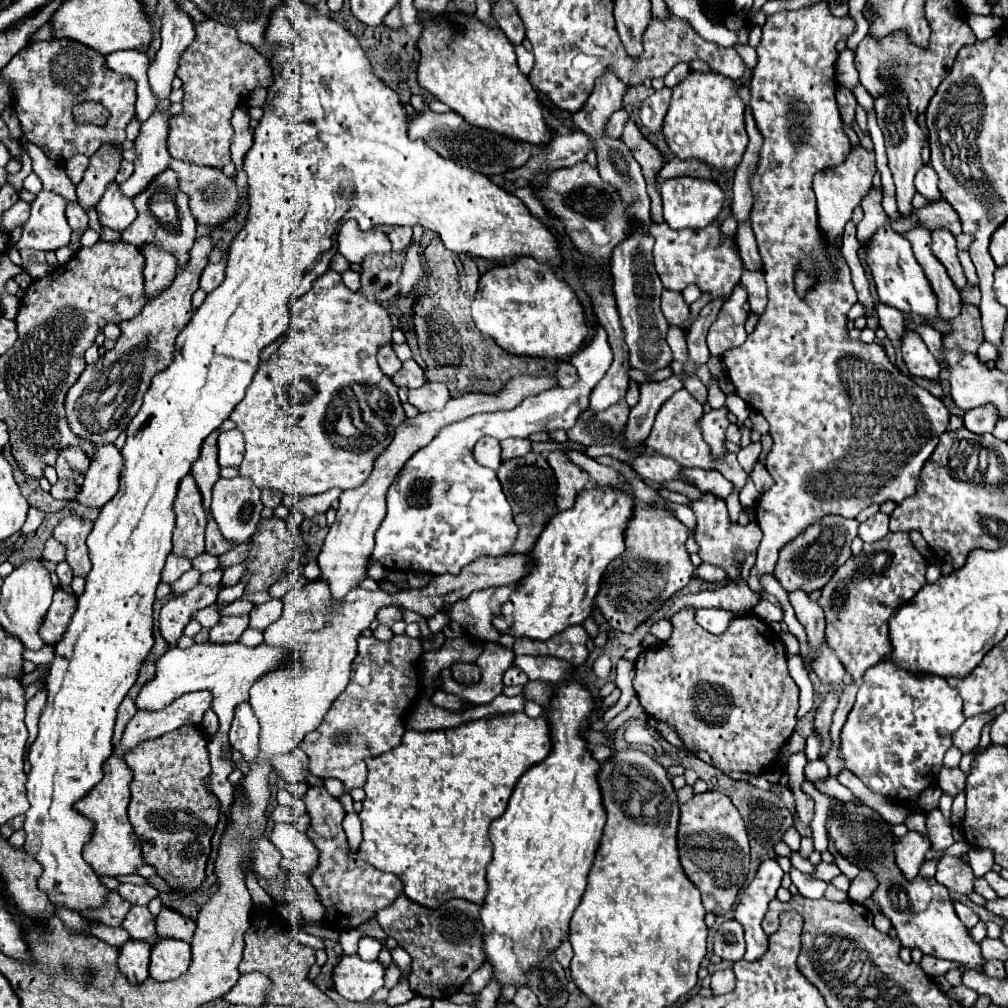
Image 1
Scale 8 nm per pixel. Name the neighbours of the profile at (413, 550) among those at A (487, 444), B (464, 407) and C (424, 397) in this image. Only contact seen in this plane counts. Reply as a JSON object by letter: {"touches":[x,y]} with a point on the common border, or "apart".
{"A":{"touches":[474,456]},"B":{"touches":[430,441]},"C":"apart"}

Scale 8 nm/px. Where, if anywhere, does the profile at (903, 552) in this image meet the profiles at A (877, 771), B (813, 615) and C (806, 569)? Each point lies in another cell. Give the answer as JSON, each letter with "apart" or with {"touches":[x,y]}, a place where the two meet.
{"A":{"touches":[870,668]},"B":{"touches":[824,620]},"C":{"touches":[836,570]}}

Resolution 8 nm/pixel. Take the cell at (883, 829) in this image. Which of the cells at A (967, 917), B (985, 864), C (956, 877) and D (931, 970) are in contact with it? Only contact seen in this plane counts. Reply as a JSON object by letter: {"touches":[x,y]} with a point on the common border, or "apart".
{"A":{"touches":[958,917]},"B":"apart","C":{"touches":[941,884]},"D":{"touches":[941,958]}}

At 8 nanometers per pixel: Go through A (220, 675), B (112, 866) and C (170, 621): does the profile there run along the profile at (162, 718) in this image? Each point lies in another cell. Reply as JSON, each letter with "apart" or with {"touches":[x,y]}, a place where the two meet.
{"A":{"touches":[181,697]},"B":{"touches":[118,757]},"C":"apart"}

